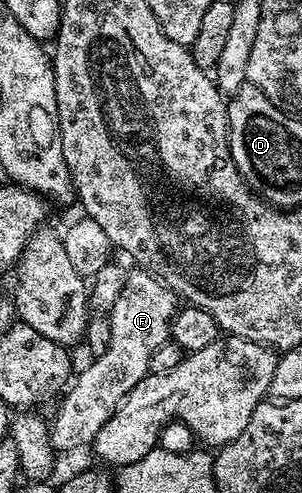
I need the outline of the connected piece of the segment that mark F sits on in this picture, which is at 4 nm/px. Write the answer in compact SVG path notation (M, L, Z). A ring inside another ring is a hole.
M132 268L127 271L124 279L122 292L118 292L118 300L114 300L112 309L107 315L110 326L110 344L102 356L92 358L89 366L75 375L74 381L67 387L68 395L60 402L60 407L56 410L56 415L50 418L50 435L52 438L52 448L57 452L63 450L76 450L79 446L95 443L96 434L106 424L106 420L120 407L120 401L148 375L151 368L151 357L156 350L169 341L172 333L172 318L178 309L178 299L170 287L164 285L154 274L149 274L147 270Z

